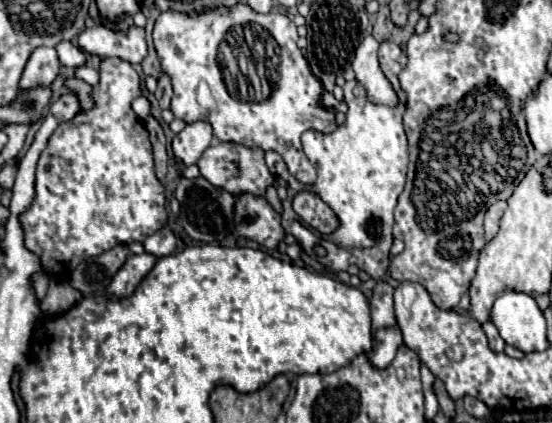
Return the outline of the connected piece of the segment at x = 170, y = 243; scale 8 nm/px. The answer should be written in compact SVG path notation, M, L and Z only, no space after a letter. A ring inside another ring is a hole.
M163 227L157 233L149 235L143 245L145 245L147 253L151 253L155 257L165 257L175 251L175 243L177 243L177 239L175 239L173 231L169 227Z

